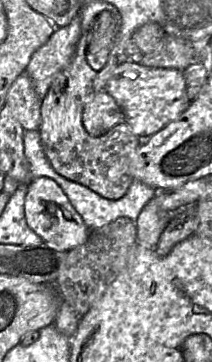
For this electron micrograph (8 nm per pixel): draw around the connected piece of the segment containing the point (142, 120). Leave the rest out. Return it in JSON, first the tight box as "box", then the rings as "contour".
{"box":[105,61,191,138],"contour":[[[125,61],[118,64],[108,80],[105,92],[109,93],[124,113],[125,123],[138,138],[149,138],[176,120],[189,107],[191,101],[187,96],[183,71],[170,68],[147,67],[140,63]]]}

